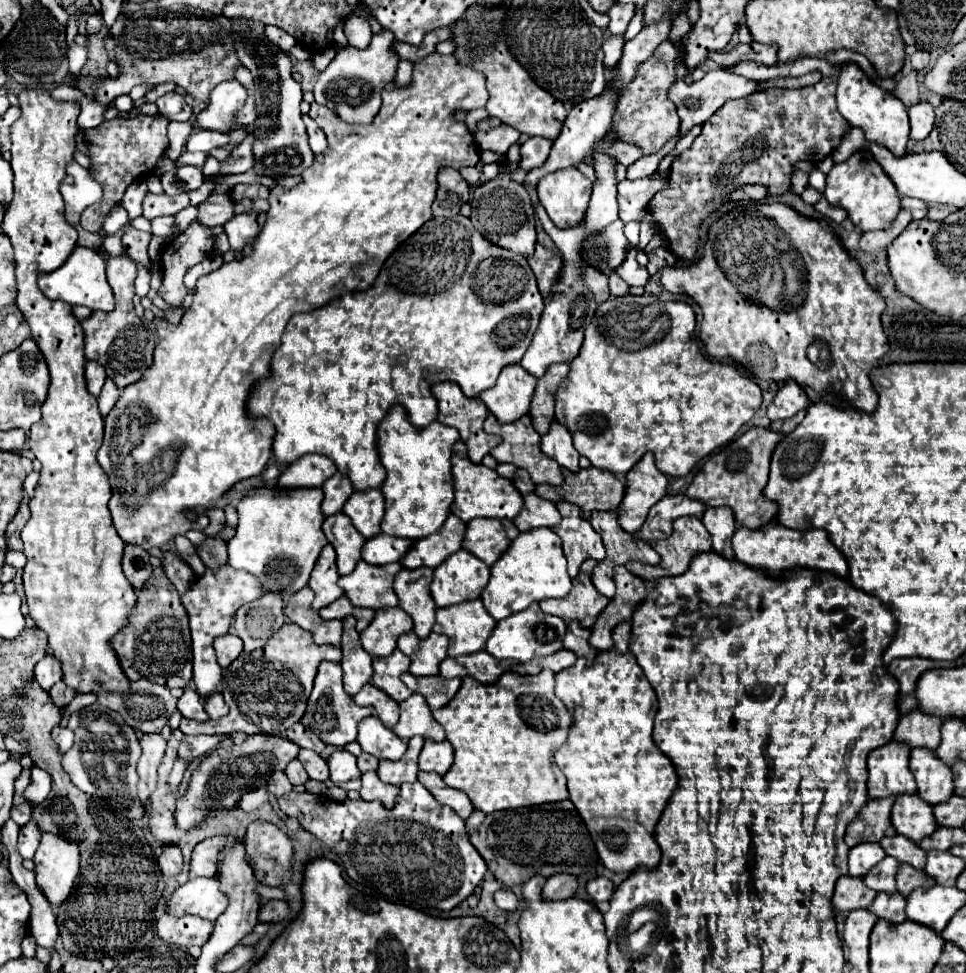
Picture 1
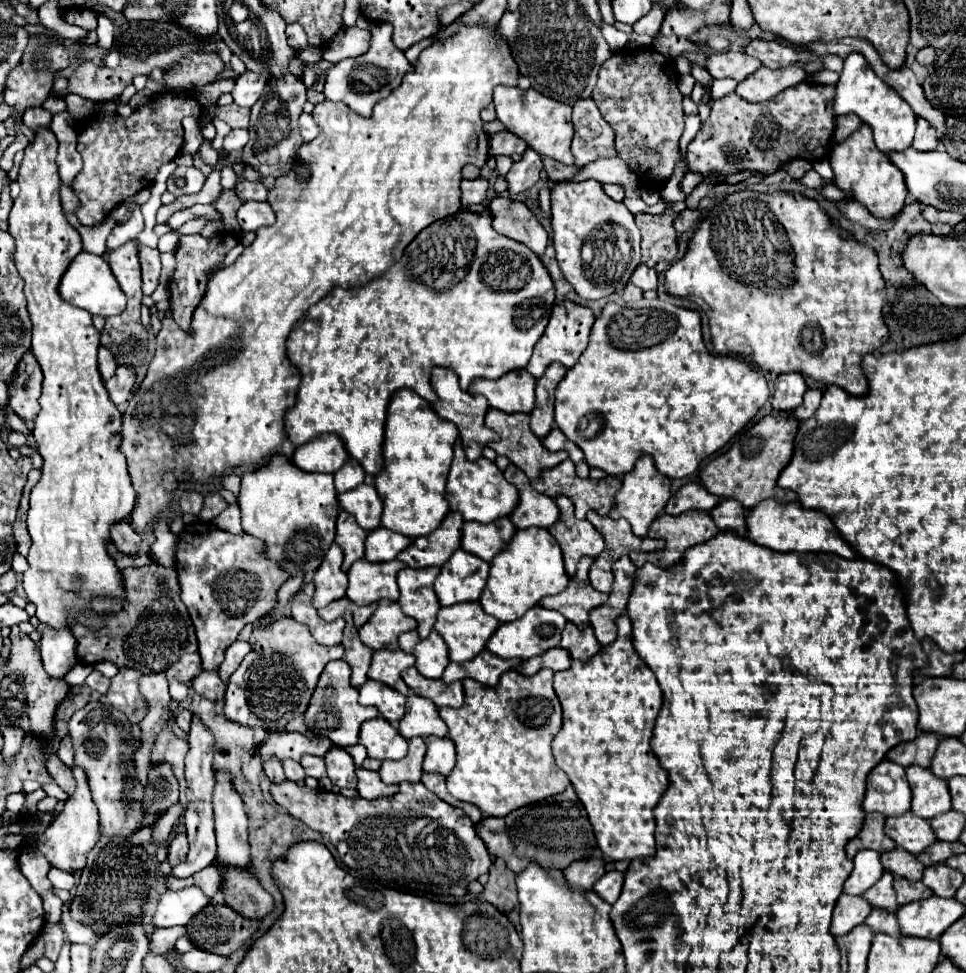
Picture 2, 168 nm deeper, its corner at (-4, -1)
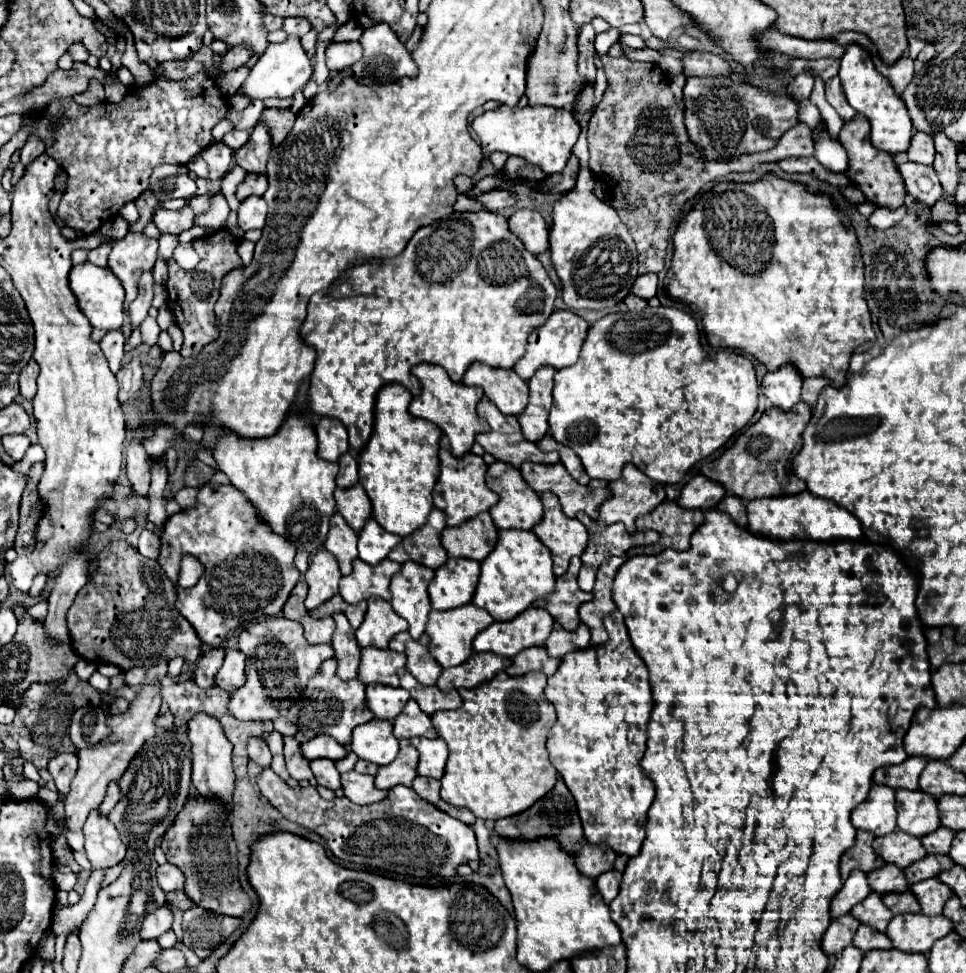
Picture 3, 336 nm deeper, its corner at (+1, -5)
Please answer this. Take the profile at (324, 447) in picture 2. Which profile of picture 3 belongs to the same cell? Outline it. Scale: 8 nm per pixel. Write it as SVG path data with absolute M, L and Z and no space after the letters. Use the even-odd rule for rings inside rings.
M320 420L316 424L318 436L318 456L328 462L338 462L338 458L350 450L346 428L336 420Z

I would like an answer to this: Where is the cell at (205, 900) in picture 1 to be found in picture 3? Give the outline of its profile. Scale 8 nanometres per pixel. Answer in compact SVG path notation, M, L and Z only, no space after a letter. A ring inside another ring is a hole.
M162 906L156 912L146 916L146 920L140 928L140 938L142 940L156 940L158 936L162 936L166 930L172 928L172 922L174 922L172 912L166 906Z

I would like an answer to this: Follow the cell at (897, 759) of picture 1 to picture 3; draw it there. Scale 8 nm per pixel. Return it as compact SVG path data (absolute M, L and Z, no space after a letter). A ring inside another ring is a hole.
M872 784L868 798L852 810L854 828L870 830L876 836L896 830L896 792L884 784Z

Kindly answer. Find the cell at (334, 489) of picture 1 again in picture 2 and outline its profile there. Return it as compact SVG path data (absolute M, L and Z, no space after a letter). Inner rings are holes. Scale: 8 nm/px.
M349 458L347 464L343 464L339 468L339 472L335 474L335 488L337 488L339 494L343 494L343 492L353 490L355 486L359 486L365 478L367 478L365 470L357 464L357 460Z

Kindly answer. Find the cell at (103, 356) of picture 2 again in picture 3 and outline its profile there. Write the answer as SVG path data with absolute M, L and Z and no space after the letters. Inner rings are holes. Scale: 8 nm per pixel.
M110 330L106 336L100 340L100 348L110 362L110 370L118 372L122 364L122 354L124 354L124 336L120 330Z

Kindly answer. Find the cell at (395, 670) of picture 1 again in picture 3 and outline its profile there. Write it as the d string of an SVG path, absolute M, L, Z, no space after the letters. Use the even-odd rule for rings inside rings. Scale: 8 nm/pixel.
M364 648L362 662L360 662L360 676L358 680L364 684L386 684L398 686L398 670L406 666L406 656L394 652L390 648Z

